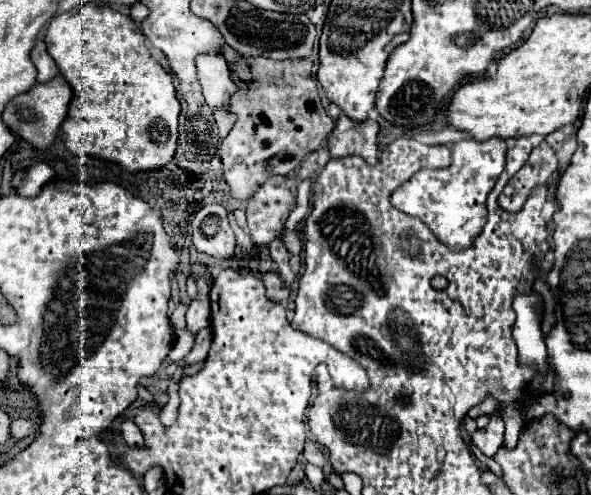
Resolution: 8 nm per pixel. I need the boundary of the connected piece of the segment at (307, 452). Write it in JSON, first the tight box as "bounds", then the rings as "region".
{"bounds":[304,440,328,468],"region":[[[306,440],[306,446],[304,446],[304,458],[308,464],[314,464],[314,466],[320,466],[324,468],[328,464],[324,452],[322,452],[322,446],[314,440]]]}

